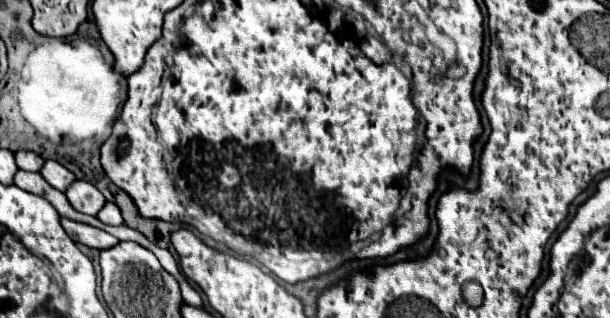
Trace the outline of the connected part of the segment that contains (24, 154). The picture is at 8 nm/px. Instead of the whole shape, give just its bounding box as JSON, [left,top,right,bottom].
[16,151,44,171]

